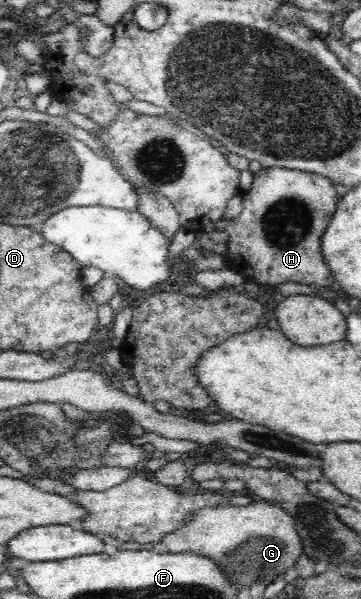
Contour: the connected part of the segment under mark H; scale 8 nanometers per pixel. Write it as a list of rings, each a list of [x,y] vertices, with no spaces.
[[[263,167],[257,173],[253,173],[253,178],[251,188],[240,192],[243,204],[241,214],[229,220],[224,229],[229,236],[225,252],[222,252],[227,267],[241,273],[247,281],[254,281],[261,285],[267,283],[279,285],[287,281],[313,285],[313,287],[333,285],[335,277],[325,265],[319,239],[331,223],[341,198],[335,190],[335,185],[323,175],[279,167]]]

